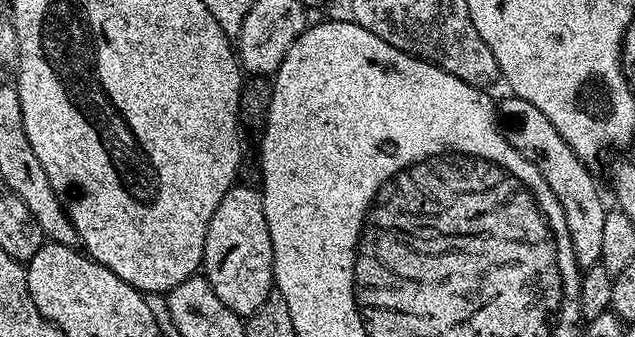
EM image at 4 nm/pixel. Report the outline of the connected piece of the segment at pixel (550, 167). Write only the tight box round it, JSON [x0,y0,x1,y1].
[498,95,608,270]

